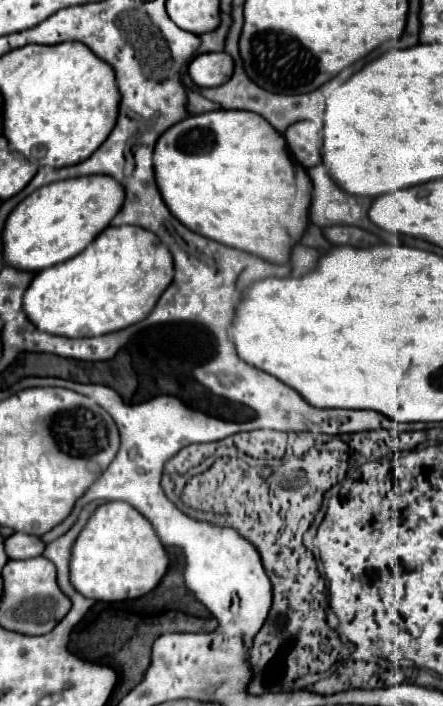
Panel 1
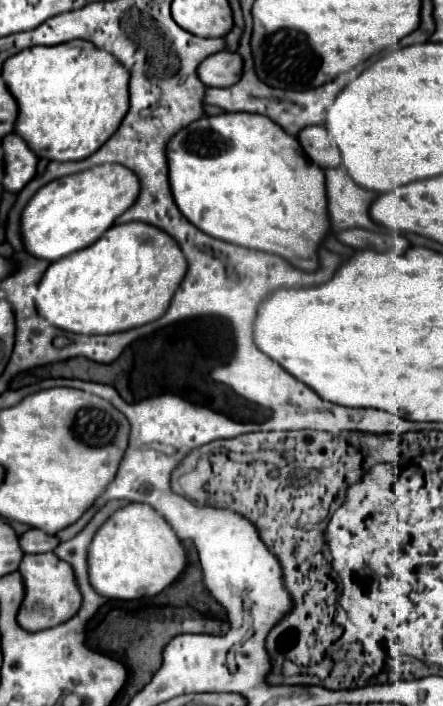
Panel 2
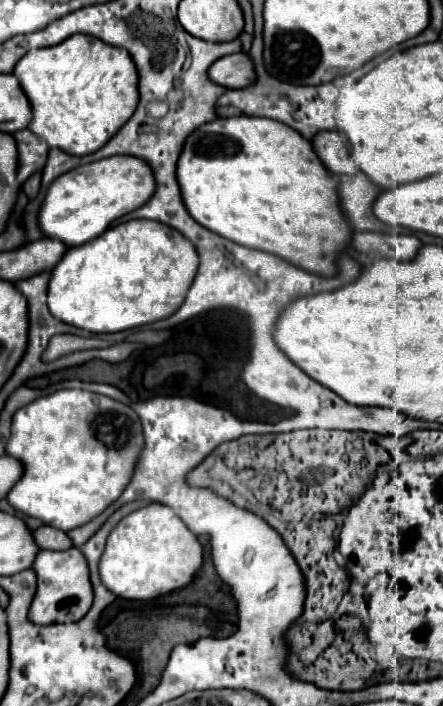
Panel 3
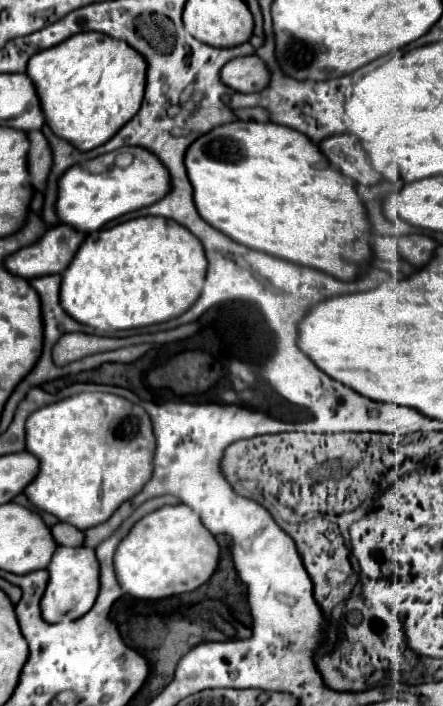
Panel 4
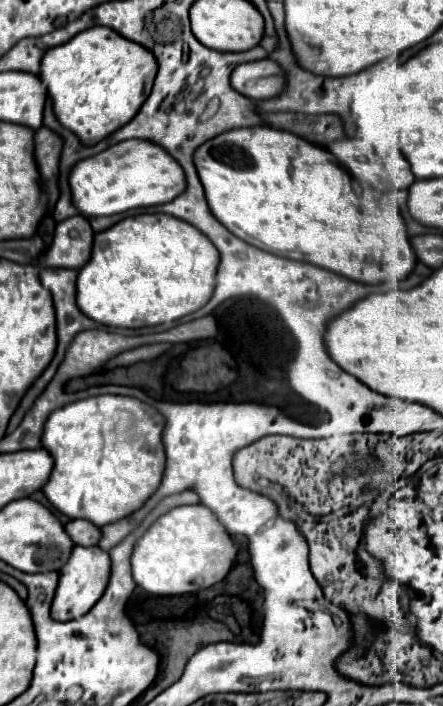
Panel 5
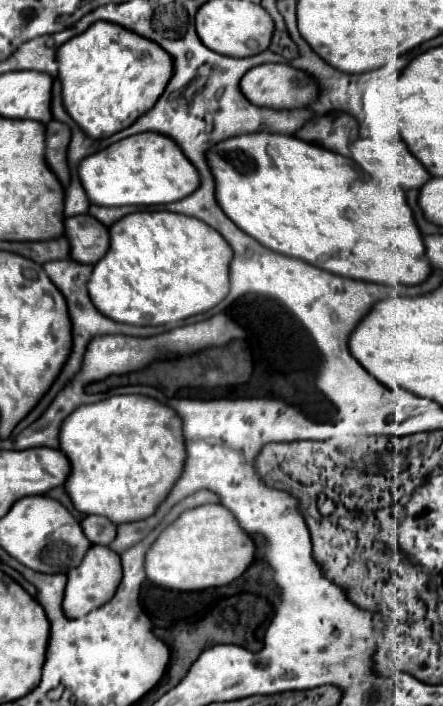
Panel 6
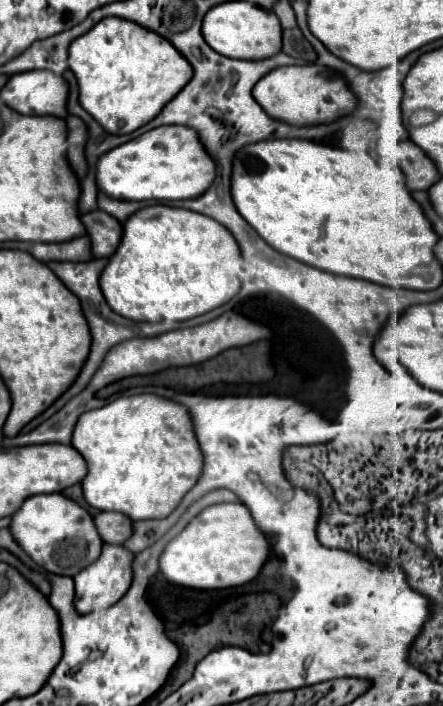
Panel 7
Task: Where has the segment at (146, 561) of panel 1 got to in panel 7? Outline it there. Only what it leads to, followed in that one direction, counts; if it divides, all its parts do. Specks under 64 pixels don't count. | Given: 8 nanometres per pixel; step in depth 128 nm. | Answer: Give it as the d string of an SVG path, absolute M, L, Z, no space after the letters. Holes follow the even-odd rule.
M240 502L204 508L188 526L174 536L160 554L160 572L172 584L196 590L220 590L250 582L268 556L264 534L252 524L252 516Z

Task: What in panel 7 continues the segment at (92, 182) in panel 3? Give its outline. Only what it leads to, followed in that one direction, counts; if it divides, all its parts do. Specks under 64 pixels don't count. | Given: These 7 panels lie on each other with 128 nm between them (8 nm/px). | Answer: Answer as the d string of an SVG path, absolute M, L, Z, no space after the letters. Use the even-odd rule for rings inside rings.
M160 126L112 148L96 162L96 186L114 200L188 200L200 196L212 184L212 158L200 148L196 132L184 126Z

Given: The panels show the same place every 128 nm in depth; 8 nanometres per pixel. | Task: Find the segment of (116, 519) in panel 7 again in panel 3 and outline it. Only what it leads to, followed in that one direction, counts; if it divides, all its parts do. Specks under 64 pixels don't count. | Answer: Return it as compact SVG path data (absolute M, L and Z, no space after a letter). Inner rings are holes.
M40 526L32 536L40 550L68 550L72 546L72 540L66 536L66 532L48 526Z

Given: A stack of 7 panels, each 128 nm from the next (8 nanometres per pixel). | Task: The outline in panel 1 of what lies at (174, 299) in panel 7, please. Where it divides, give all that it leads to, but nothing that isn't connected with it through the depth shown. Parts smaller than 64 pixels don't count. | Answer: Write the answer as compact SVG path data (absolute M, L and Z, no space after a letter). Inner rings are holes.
M108 226L78 256L40 270L24 292L22 310L38 330L54 336L102 336L144 320L172 276L172 256L152 232L136 226Z

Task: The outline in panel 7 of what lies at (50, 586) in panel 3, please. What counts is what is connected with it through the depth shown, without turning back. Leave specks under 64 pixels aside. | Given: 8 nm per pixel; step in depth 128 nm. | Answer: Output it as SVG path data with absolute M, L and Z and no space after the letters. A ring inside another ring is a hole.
M104 544L100 558L96 562L88 564L84 570L80 570L74 576L74 584L76 584L74 608L76 608L78 614L88 614L92 610L112 606L124 596L124 592L130 588L130 582L132 582L132 556L134 554L130 554L122 546Z

